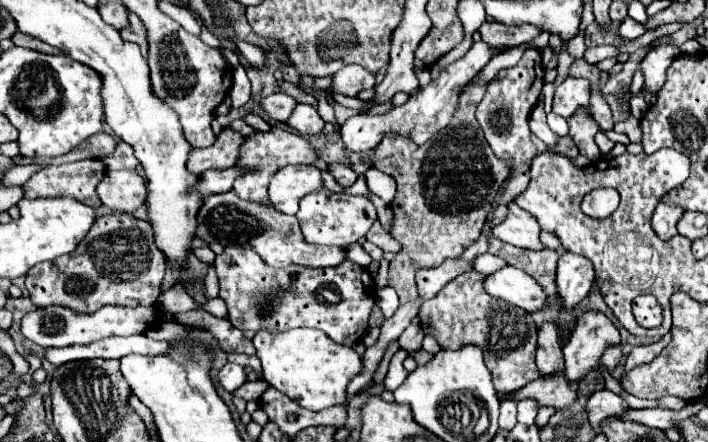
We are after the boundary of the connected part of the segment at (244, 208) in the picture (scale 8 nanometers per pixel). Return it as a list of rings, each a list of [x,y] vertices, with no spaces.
[[[231,191],[203,199],[201,209],[197,211],[195,237],[203,239],[205,243],[221,243],[223,247],[241,245],[243,249],[253,249],[269,267],[275,269],[291,263],[301,263],[307,267],[333,267],[345,259],[343,247],[309,245],[301,235],[297,217],[283,215],[273,207],[265,207],[261,203],[243,201]]]

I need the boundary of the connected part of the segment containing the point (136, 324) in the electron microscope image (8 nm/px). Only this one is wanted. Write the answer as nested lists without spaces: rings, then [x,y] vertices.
[[[51,305],[51,307],[37,307],[27,313],[21,321],[21,333],[41,345],[41,347],[69,347],[69,345],[87,345],[109,335],[135,335],[145,333],[159,321],[159,307],[119,307],[119,305],[105,305],[95,313],[79,313],[67,307]]]

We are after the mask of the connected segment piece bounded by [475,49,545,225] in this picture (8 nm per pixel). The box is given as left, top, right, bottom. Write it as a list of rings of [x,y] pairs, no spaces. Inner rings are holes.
[[[527,49],[521,57],[521,61],[513,67],[513,69],[505,69],[501,73],[497,73],[497,77],[493,81],[489,81],[487,91],[481,99],[481,103],[477,105],[475,117],[479,121],[479,125],[483,127],[485,139],[491,145],[493,153],[497,153],[497,157],[505,157],[507,161],[513,161],[513,177],[509,187],[503,191],[501,197],[501,205],[495,211],[495,219],[491,225],[497,225],[497,221],[501,221],[501,217],[505,215],[507,205],[513,201],[513,197],[517,197],[517,193],[521,193],[521,189],[525,189],[525,185],[529,183],[529,165],[535,157],[535,147],[531,143],[531,131],[529,131],[529,113],[535,107],[541,89],[543,89],[543,65],[541,65],[541,53],[537,49]]]

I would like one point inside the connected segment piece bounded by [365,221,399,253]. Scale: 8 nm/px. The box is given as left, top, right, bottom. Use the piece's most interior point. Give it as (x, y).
(378, 235)

